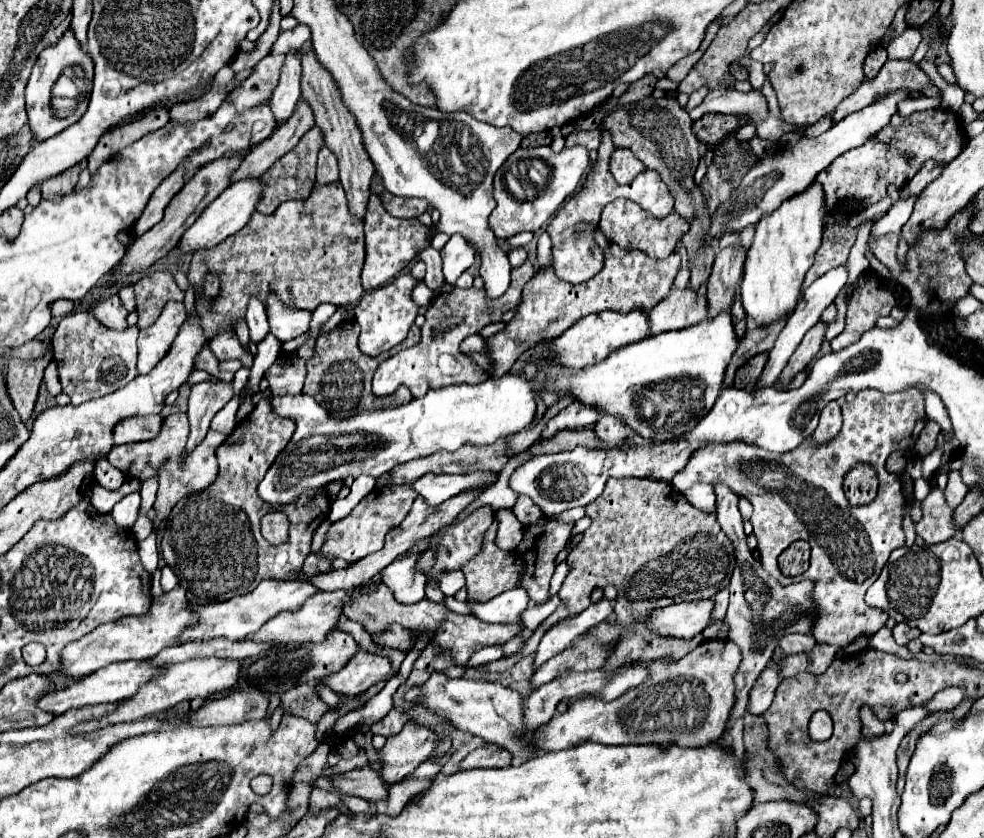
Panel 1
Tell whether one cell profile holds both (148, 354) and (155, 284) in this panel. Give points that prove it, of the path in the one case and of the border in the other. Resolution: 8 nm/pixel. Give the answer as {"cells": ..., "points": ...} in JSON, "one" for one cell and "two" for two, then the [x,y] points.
{"cells":"two","points":[[140,330],[153,325],[161,314],[163,307],[169,301],[183,302]]}

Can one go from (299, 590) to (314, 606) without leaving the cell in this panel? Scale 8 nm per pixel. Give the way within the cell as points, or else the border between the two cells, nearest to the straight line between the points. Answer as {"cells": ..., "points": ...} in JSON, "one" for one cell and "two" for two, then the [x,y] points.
{"cells":"two","points":[[244,640],[247,635],[258,631],[277,613],[297,610],[310,596],[315,595],[318,590]]}

